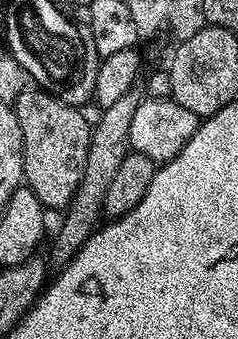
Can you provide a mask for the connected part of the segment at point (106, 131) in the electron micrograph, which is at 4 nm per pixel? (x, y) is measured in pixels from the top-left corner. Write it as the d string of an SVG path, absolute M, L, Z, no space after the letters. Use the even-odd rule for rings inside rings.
M134 88L129 90L115 104L104 107L98 122L94 123L90 133L90 140L87 152L87 163L84 165L84 174L81 177L79 188L75 196L69 202L64 211L63 222L51 244L50 265L60 270L77 254L79 247L86 242L96 229L97 214L103 208L103 197L106 196L107 187L111 184L112 177L116 170L123 164L123 160L129 153L129 134L132 117L135 116L139 104L144 102L147 95L144 89Z

